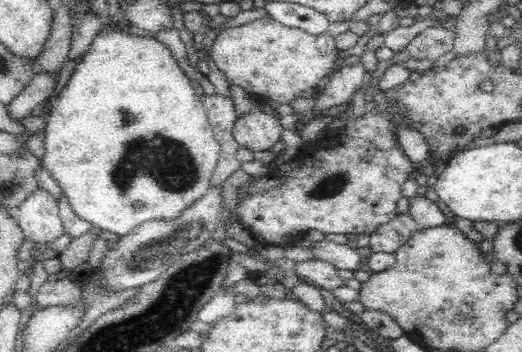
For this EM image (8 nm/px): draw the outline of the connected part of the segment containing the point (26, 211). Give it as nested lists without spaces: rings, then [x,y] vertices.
[[[45,189],[30,194],[16,210],[16,217],[25,236],[37,244],[54,242],[58,236],[64,235],[59,201]]]

